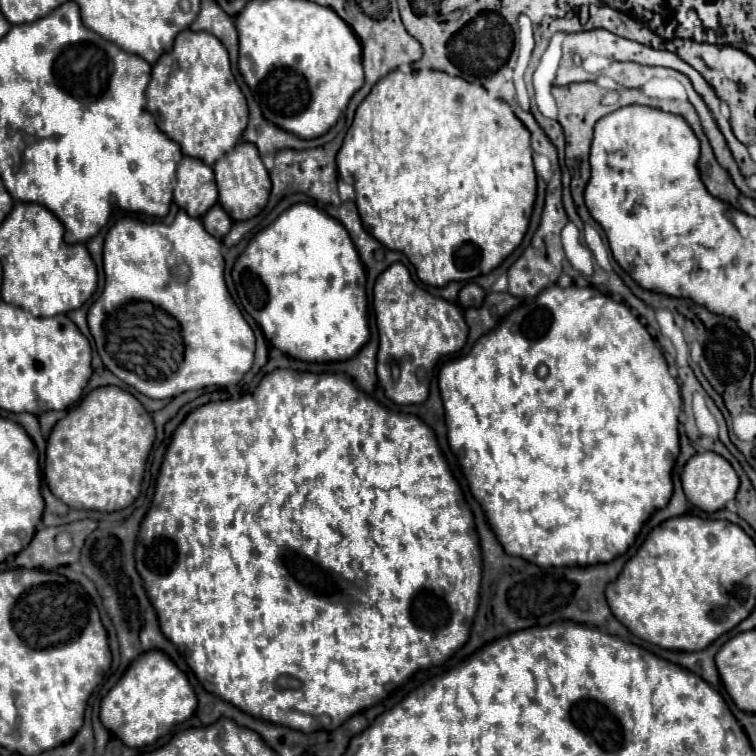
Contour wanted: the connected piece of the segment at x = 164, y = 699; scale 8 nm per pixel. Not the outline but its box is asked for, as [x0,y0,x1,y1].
[101,650,197,748]

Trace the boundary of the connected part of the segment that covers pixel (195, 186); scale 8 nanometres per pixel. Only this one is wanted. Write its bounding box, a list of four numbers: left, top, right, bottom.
[173,156,217,218]

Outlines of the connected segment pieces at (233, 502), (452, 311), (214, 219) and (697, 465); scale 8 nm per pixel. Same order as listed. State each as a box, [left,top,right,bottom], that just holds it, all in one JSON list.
[[135,370,481,730],[373,264,467,404],[203,204,231,240],[681,452,739,512]]

